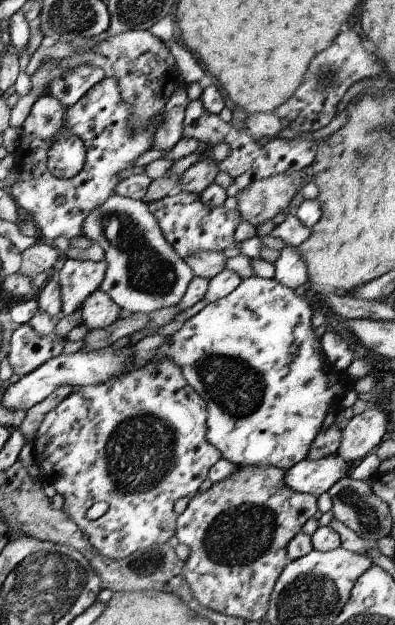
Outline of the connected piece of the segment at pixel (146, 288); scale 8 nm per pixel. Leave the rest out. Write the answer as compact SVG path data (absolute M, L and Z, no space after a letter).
M113 194L84 218L83 234L104 249L107 269L100 288L128 313L176 307L195 277L186 261L166 242L149 205L142 200Z

